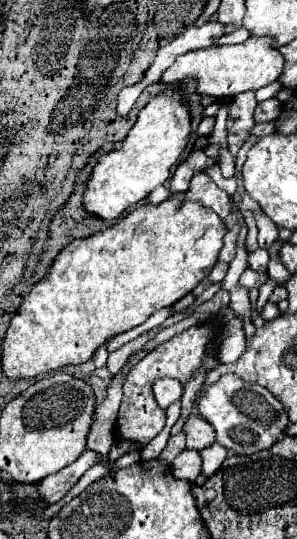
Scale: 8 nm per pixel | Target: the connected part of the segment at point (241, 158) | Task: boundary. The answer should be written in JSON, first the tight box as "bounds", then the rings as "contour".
{"bounds":[236,136,258,174],"contour":[[[250,136],[250,138],[242,145],[237,155],[236,173],[242,174],[242,167],[244,162],[246,161],[247,153],[249,149],[251,149],[251,147],[253,147],[253,145],[258,141],[258,139],[258,137]]]}

